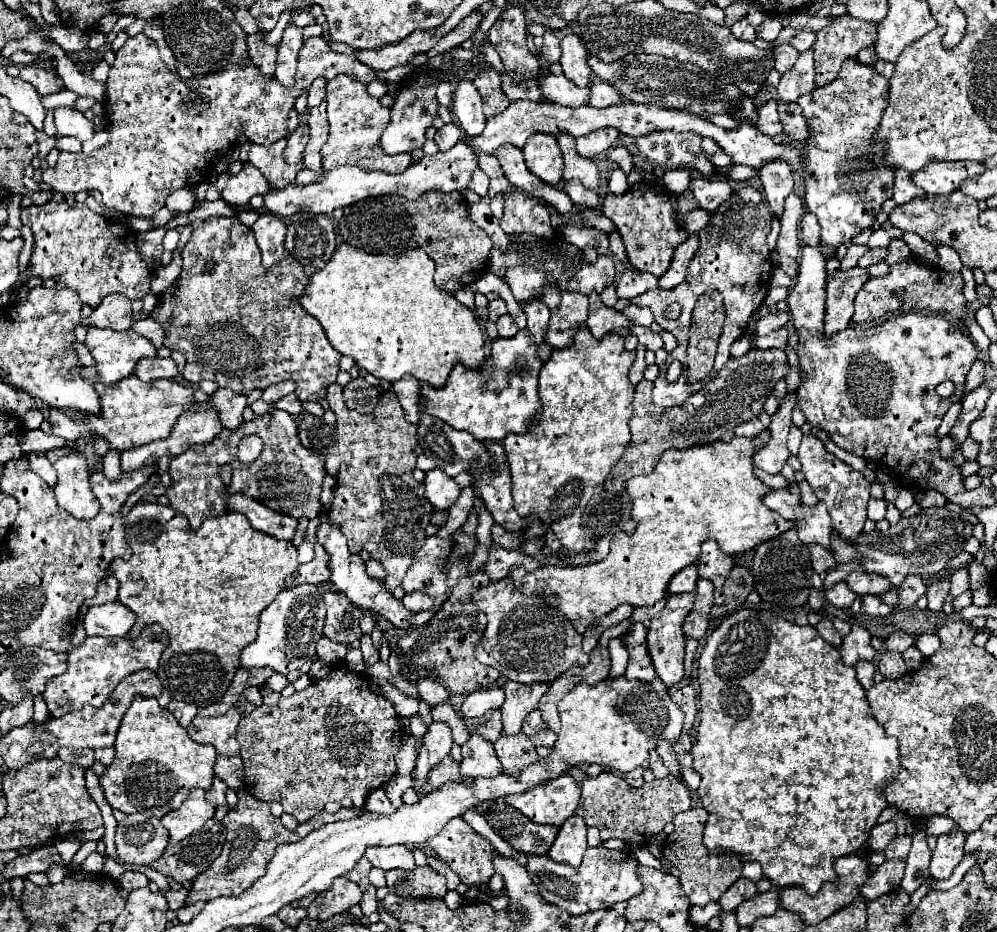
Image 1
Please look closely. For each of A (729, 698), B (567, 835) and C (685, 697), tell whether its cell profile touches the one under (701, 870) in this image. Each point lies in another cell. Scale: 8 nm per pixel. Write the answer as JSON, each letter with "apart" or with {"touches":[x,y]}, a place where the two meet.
{"A":{"touches":[702,836]},"B":"apart","C":"apart"}

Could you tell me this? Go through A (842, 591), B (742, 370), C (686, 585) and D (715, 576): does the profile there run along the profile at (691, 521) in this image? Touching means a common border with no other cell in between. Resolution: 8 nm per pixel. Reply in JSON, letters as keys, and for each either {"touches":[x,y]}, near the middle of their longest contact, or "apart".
{"A":"apart","B":{"touches":[662,453]},"C":{"touches":[676,572]},"D":{"touches":[718,547]}}

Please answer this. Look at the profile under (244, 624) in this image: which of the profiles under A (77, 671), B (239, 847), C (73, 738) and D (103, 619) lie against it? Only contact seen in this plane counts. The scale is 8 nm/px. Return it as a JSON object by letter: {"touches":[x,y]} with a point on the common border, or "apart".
{"A":{"touches":[162,629]},"B":"apart","C":{"touches":[163,685]},"D":{"touches":[132,611]}}

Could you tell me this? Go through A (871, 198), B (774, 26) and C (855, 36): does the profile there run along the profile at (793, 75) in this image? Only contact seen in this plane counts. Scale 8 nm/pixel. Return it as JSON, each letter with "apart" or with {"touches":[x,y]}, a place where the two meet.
{"A":{"touches":[805,93]},"B":"apart","C":{"touches":[814,66]}}

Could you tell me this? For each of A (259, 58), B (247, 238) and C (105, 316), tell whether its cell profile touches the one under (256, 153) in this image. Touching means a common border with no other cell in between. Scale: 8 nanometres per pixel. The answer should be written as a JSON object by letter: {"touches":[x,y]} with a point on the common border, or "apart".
{"A":"apart","B":"apart","C":"apart"}

